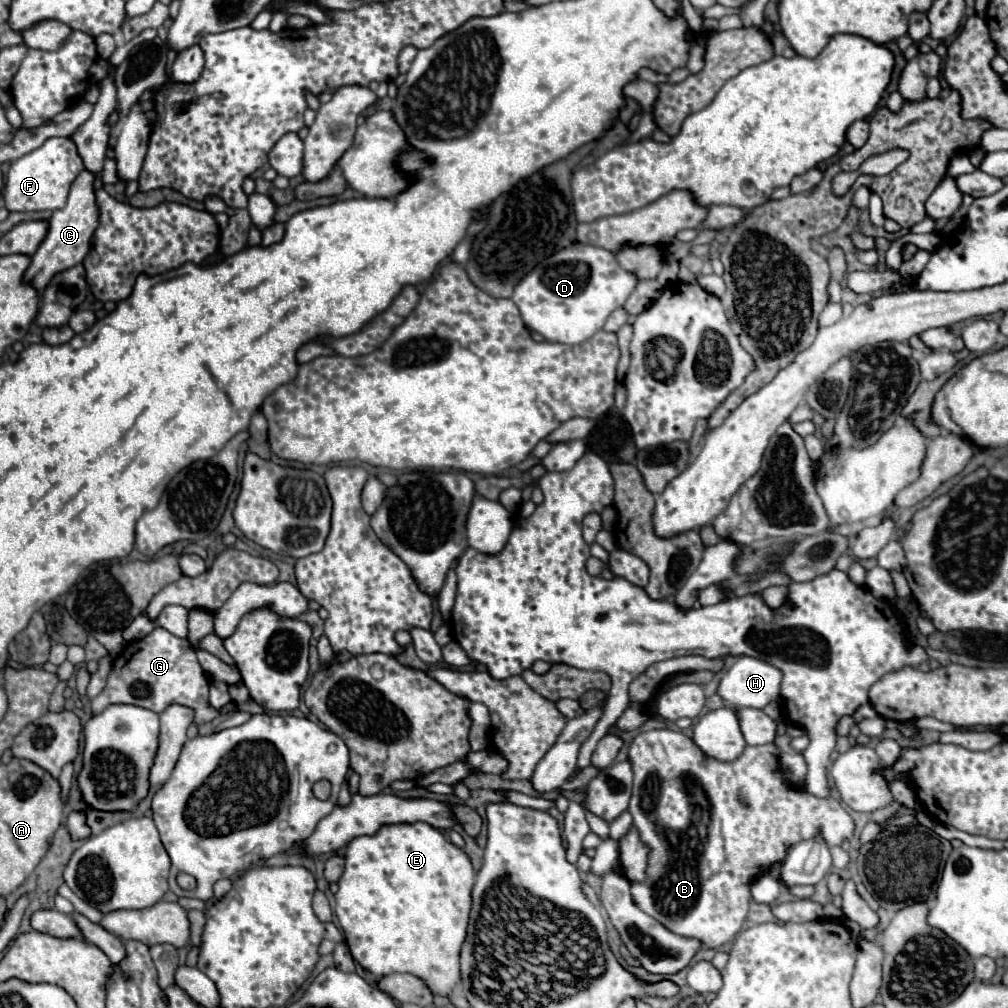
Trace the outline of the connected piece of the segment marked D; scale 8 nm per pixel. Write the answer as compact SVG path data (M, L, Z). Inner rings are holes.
M575 242L541 260L523 276L515 286L511 300L517 304L523 322L545 340L581 344L603 328L607 316L627 302L635 286L637 278L631 272L625 272L609 250Z

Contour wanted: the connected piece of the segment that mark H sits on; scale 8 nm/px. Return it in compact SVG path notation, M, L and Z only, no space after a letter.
M739 656L739 660L721 678L717 694L727 704L737 706L737 708L765 708L767 702L775 702L779 698L781 678L783 678L781 670L767 664L765 660L759 660L753 656Z

